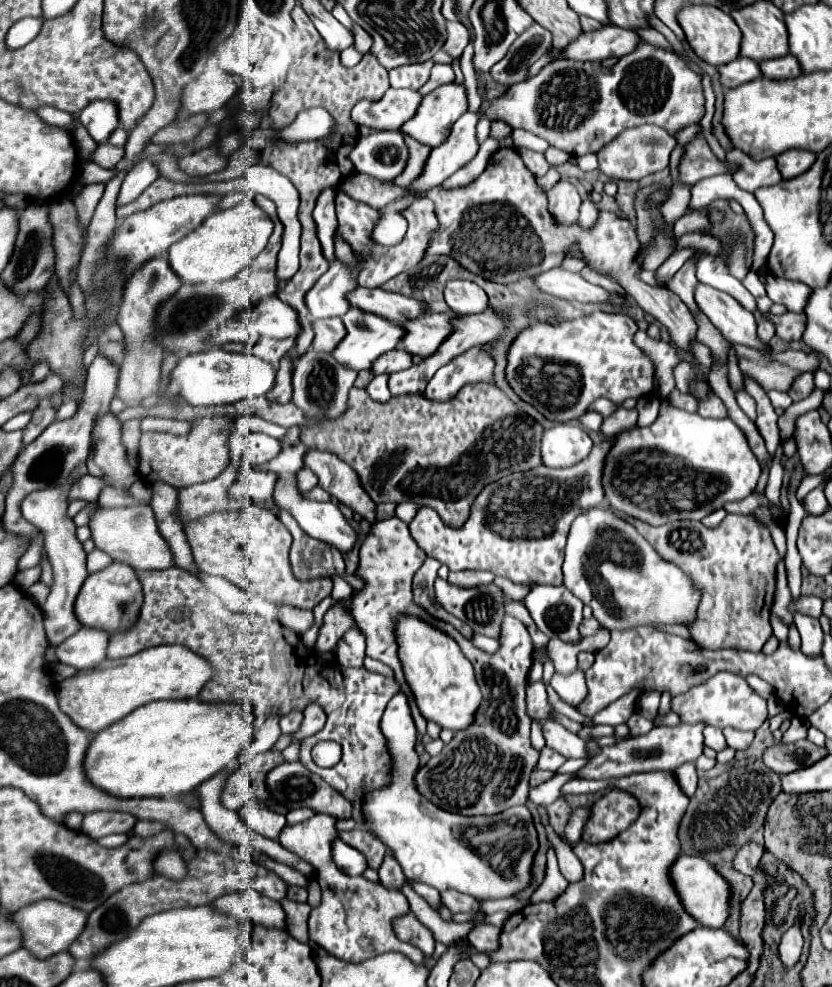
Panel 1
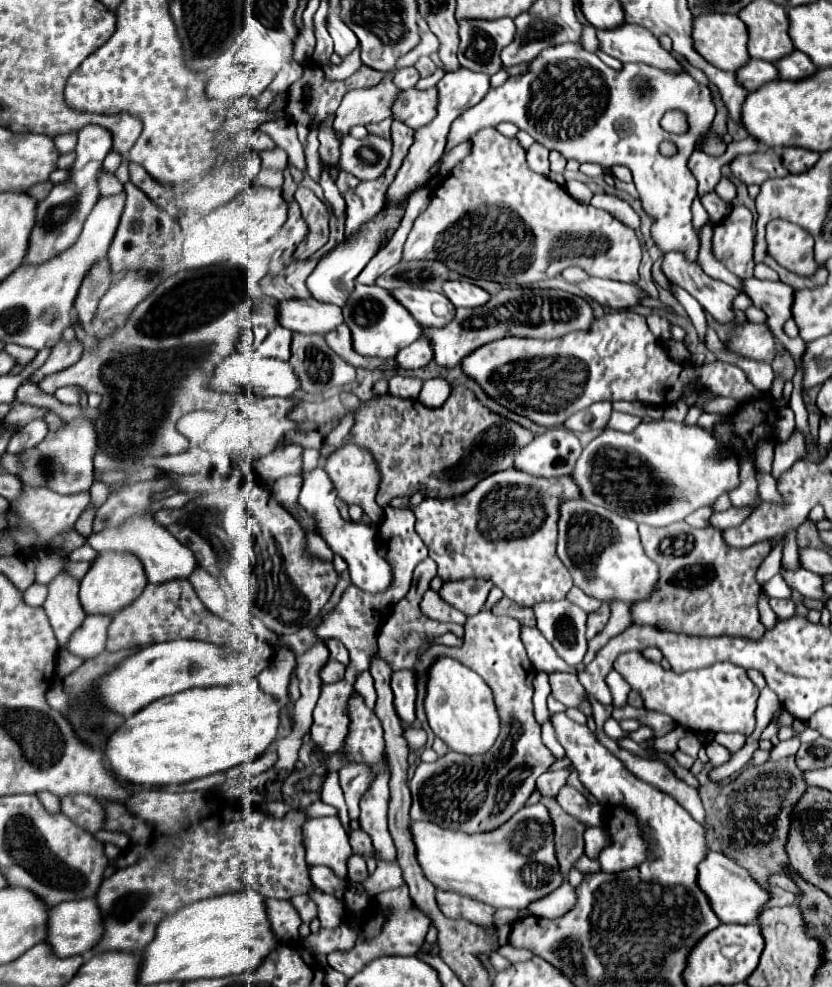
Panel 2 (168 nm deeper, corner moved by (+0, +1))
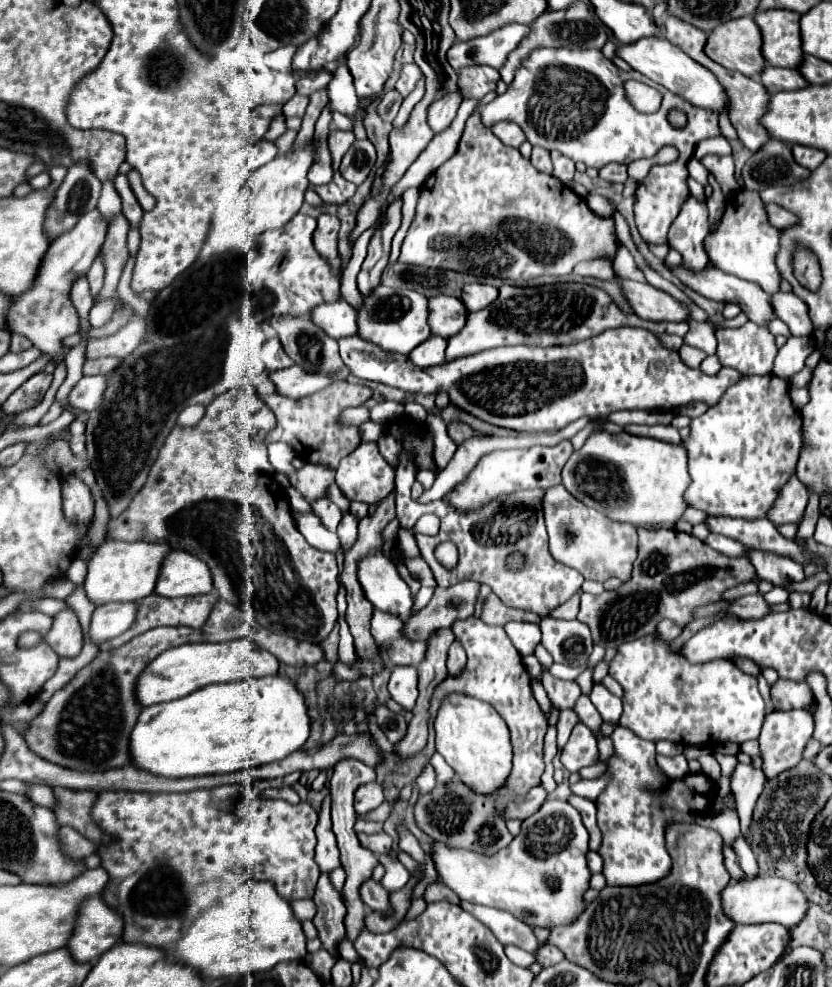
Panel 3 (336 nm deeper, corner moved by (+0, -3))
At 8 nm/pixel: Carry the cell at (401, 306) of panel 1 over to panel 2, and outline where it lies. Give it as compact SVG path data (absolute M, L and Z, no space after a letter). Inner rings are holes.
M400 287L394 291L394 297L414 315L422 327L444 327L448 325L456 309L442 293L416 287Z

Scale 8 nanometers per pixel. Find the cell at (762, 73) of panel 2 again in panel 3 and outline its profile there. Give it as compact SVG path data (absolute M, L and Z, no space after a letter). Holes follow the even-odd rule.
M770 65L760 73L760 83L766 87L770 95L778 91L794 91L808 85L796 69L782 69L782 67L770 67Z

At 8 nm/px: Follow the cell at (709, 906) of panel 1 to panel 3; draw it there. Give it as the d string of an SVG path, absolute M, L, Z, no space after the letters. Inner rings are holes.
M756 875L756 877L742 877L730 879L730 883L722 889L722 911L728 919L742 925L758 925L758 923L780 923L786 927L796 925L808 907L802 891L792 881L774 879L770 875Z

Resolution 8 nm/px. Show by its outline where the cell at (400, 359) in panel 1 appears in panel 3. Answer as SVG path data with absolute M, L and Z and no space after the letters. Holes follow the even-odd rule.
M430 337L424 343L420 343L408 357L418 367L434 367L444 363L444 351L446 351L446 339Z

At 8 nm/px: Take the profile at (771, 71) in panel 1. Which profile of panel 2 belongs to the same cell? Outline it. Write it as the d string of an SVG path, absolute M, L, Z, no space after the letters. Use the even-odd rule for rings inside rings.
M794 51L786 59L780 59L776 67L778 67L780 79L788 79L788 81L806 79L816 73L816 65L812 63L812 59L808 59L808 55L800 51Z

